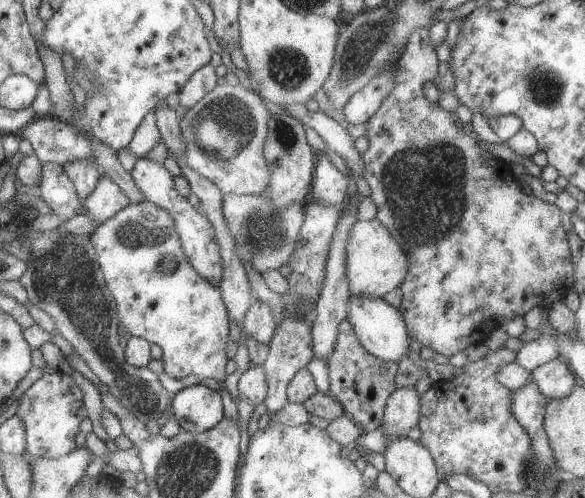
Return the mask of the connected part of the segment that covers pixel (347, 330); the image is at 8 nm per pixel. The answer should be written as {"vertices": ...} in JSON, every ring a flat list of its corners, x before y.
{"vertices":[[346,319,346,321,343,321,340,326,338,347,336,353,334,353,334,355,328,360,328,366,330,381,332,382,330,393,342,402,342,405,346,407,347,413,358,421,364,432,374,431,384,426,388,402,399,388,397,377,400,373,400,363,394,363,394,361,388,362,386,359,382,359,377,355,370,353,370,351,364,347,352,321]]}

